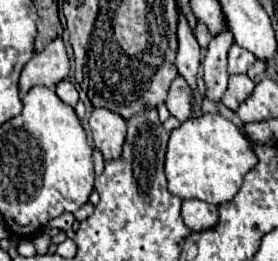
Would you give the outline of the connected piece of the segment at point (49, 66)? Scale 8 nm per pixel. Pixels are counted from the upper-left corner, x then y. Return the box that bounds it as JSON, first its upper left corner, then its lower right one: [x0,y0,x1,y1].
[19,39,69,97]

